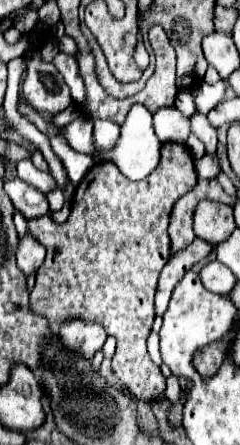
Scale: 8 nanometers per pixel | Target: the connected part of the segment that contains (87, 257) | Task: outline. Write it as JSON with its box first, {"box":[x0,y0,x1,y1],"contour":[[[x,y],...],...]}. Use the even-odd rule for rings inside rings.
{"box":[28,142,198,402],"contour":[[[164,142],[160,152],[158,168],[140,182],[132,182],[118,172],[114,162],[94,164],[84,180],[76,186],[70,216],[64,224],[52,220],[52,212],[28,220],[28,232],[46,248],[48,256],[36,274],[36,286],[30,292],[30,308],[48,318],[52,326],[60,326],[64,320],[84,318],[86,322],[96,322],[104,326],[108,336],[116,338],[116,356],[112,358],[114,376],[128,388],[138,400],[150,402],[156,396],[162,396],[166,390],[166,378],[160,368],[150,360],[146,352],[146,338],[154,322],[154,294],[156,282],[162,266],[170,258],[170,212],[174,202],[190,192],[198,176],[194,170],[192,152],[178,142]]]}

